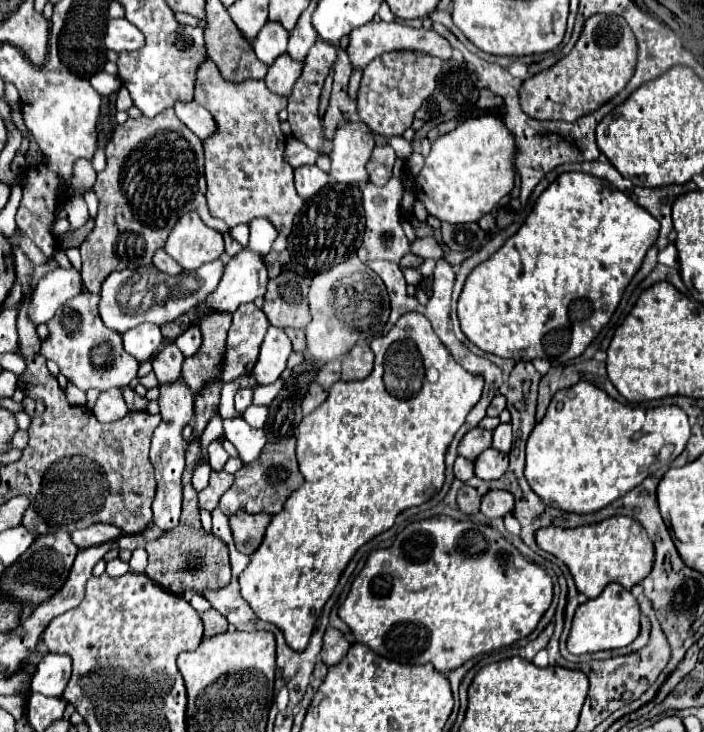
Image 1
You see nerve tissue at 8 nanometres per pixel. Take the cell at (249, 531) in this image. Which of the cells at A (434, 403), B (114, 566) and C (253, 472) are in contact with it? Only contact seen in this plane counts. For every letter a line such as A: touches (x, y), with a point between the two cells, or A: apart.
A: touches (263, 537)
B: apart
C: touches (250, 513)

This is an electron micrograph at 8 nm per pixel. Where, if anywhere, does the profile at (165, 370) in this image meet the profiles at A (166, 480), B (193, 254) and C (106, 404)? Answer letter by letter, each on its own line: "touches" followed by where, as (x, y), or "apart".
A: touches (170, 384)
B: apart
C: apart

